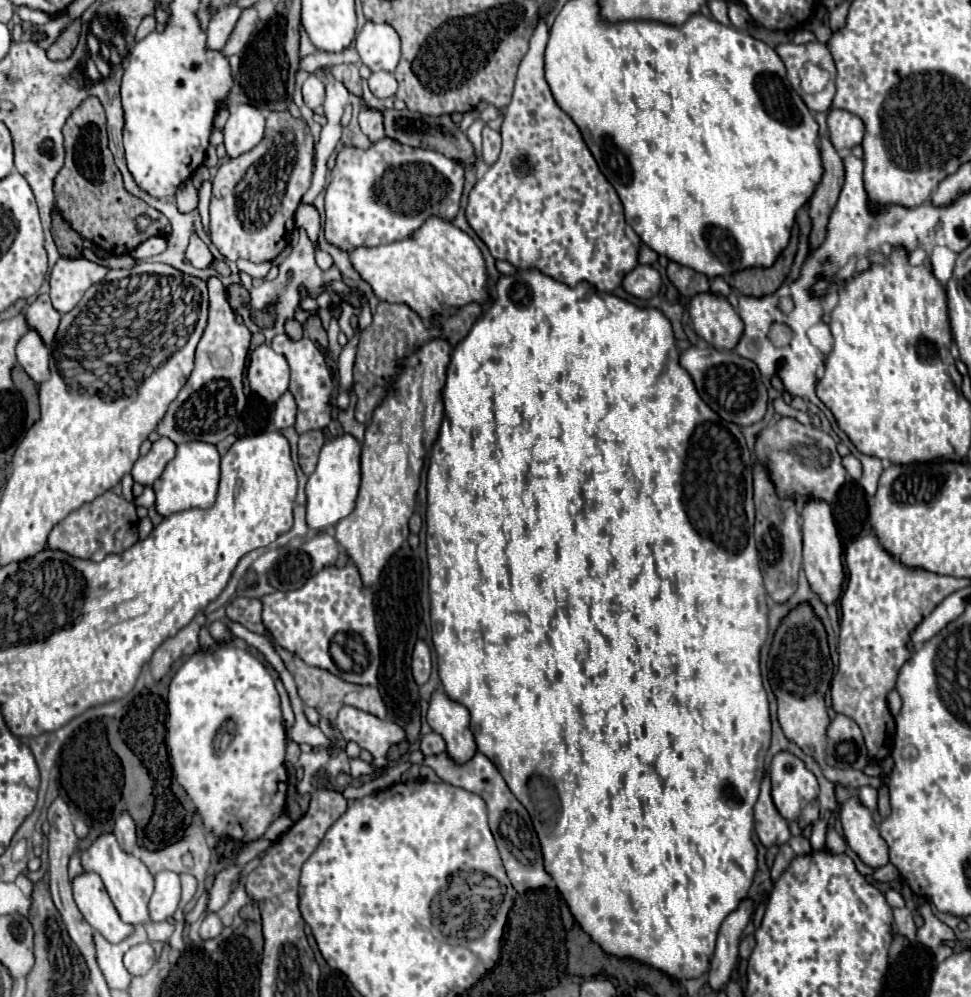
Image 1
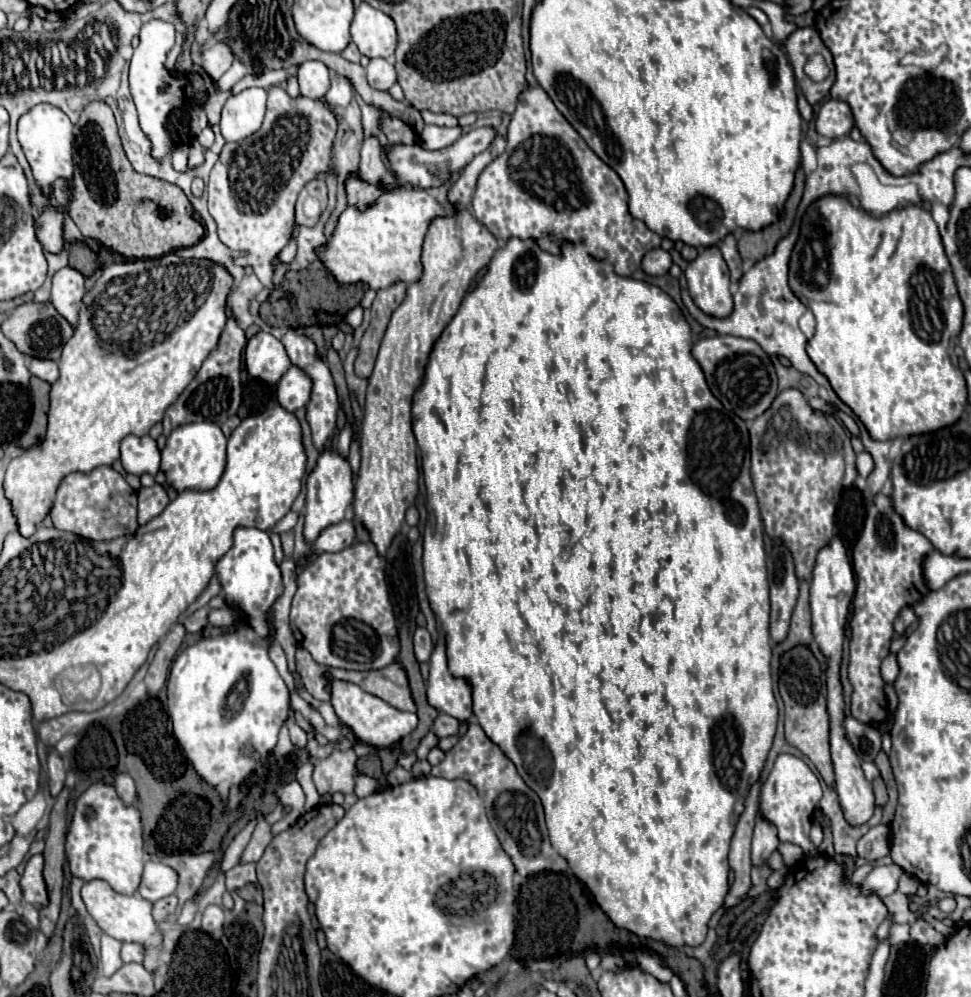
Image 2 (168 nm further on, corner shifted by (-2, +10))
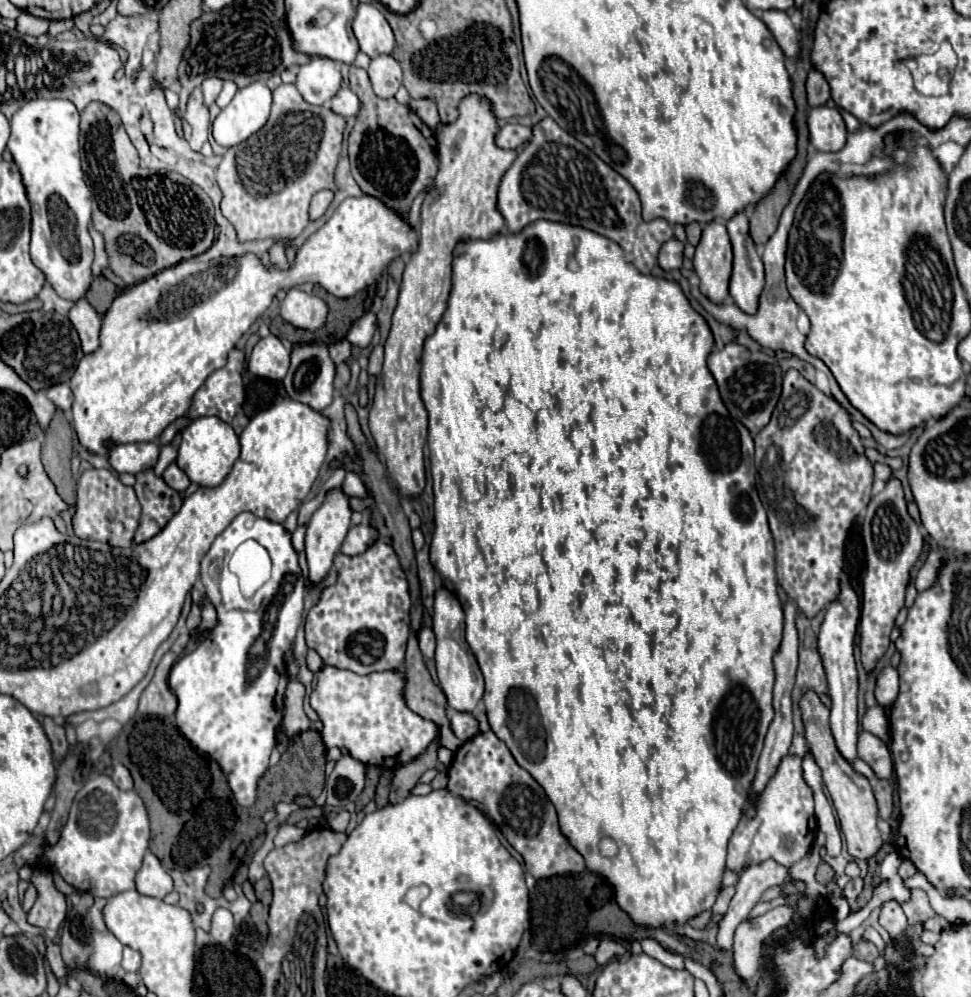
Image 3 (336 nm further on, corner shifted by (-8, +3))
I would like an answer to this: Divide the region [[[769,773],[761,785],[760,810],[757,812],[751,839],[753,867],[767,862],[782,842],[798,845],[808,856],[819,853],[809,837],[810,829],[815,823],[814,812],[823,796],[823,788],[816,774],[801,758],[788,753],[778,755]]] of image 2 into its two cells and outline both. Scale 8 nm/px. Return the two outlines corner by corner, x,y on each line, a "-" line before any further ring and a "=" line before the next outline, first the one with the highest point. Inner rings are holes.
788,753
778,755
769,773
768,778
761,785
759,807
764,818
777,828
781,843
796,844
803,848
803,852
808,856
818,854
817,847
813,845
809,837
810,829
815,823
814,812
819,807
823,796
823,788
816,774
801,758
=
761,810
757,812
757,819
751,839
751,859
753,867
762,865
769,860
771,854
780,845
778,830
771,822
764,818

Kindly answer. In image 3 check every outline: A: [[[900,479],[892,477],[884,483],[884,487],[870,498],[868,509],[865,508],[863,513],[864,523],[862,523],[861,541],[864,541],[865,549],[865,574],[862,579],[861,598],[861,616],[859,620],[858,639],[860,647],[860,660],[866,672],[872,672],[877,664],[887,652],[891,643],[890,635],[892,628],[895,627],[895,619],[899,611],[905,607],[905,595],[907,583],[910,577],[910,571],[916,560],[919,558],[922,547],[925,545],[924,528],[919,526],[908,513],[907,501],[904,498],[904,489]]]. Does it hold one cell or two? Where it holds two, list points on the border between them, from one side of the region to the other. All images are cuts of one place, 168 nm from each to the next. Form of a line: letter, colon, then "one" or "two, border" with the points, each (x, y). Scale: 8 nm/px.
A: one

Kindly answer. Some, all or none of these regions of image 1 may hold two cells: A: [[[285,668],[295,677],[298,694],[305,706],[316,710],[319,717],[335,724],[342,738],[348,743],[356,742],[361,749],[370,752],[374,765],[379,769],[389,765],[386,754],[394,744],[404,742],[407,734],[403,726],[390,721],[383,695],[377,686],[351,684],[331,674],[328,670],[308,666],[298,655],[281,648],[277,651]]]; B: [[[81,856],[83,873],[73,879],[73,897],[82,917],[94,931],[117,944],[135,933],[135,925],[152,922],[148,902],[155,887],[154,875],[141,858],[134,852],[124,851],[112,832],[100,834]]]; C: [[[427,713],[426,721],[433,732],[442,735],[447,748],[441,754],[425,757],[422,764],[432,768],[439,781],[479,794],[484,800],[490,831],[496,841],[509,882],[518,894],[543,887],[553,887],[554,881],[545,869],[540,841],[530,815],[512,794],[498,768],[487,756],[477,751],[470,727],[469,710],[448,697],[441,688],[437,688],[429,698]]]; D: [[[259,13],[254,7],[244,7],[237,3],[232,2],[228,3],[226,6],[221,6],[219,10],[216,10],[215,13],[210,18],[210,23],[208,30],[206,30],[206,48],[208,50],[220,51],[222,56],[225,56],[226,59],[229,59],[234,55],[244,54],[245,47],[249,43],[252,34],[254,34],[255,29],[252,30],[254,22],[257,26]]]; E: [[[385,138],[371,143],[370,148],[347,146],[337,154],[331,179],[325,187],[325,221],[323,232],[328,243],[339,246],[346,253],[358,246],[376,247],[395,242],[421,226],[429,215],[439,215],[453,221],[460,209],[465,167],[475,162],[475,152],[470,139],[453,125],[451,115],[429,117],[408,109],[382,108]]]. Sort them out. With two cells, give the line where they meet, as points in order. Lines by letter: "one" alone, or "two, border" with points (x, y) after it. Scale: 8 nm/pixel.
A: two, border (388, 719), (378, 717), (369, 711), (347, 704), (336, 713), (335, 723)
B: two, border (83, 873), (94, 872), (99, 877), (119, 917), (123, 921), (134, 925)
C: two, border (446, 750), (458, 763), (466, 761), (476, 750)
D: two, border (243, 8), (233, 29), (221, 50)
E: two, border (385, 137), (391, 137), (411, 147), (440, 151), (466, 165)

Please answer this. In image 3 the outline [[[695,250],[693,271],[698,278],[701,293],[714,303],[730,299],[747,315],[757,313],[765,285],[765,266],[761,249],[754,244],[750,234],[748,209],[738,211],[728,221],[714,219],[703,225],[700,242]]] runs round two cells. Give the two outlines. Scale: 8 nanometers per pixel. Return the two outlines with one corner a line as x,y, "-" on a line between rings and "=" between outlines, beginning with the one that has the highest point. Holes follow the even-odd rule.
748,209
738,211
732,218
725,221
729,238
733,249
733,264
730,282
728,286
729,299
738,308
753,315
759,308
759,299
765,285
765,266
760,254
760,247
757,247
752,240
749,230
=
714,219
703,225
695,250
693,271
701,293
714,303
728,301
733,249
725,221

